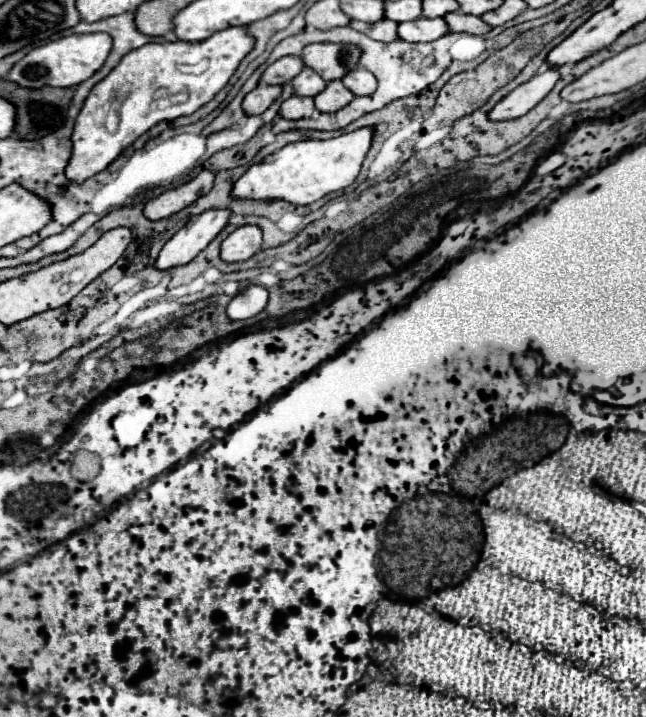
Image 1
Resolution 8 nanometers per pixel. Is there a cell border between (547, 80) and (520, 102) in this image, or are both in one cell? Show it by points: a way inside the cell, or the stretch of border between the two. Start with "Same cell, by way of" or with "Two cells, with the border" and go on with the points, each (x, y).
Same cell, by way of (533, 94)

